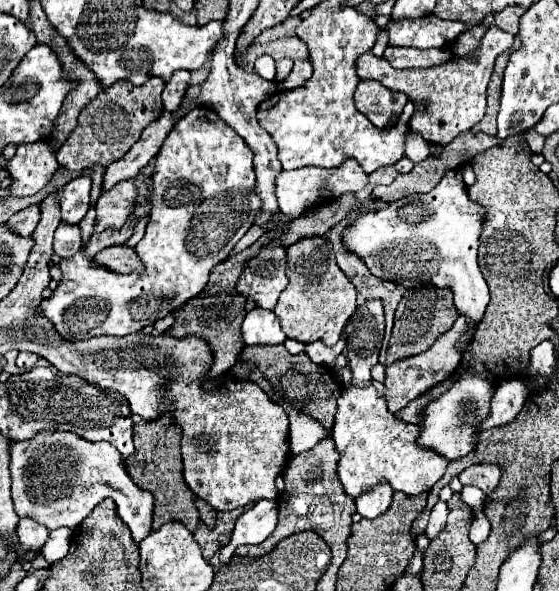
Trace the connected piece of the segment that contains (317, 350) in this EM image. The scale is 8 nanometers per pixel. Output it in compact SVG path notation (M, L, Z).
M317 340L317 342L307 344L305 354L307 354L307 356L311 356L311 360L313 360L313 362L317 362L317 364L333 366L333 360L335 360L335 356L337 356L337 354L341 354L341 350L333 350L333 348L325 346L325 344L323 344L323 340Z

